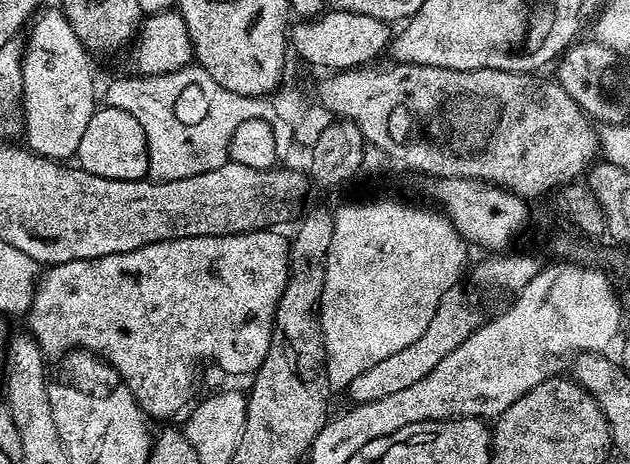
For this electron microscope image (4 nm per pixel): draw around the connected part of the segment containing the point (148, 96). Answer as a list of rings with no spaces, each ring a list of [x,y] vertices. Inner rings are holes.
[[[191,64],[182,70],[177,70],[171,74],[151,74],[149,76],[133,76],[134,78],[118,78],[106,90],[105,105],[115,106],[118,109],[129,110],[132,116],[138,118],[140,124],[145,127],[146,133],[151,139],[158,138],[158,151],[155,149],[152,154],[152,174],[159,182],[171,182],[180,180],[188,176],[203,174],[209,170],[215,170],[225,165],[230,160],[230,142],[240,126],[249,116],[256,115],[265,120],[273,128],[273,135],[276,136],[279,149],[286,149],[287,144],[293,143],[293,132],[290,124],[286,120],[280,120],[276,110],[272,108],[265,97],[248,98],[239,94],[229,92],[226,88],[220,88],[204,72],[201,66]],[[189,86],[199,86],[202,90],[207,90],[206,98],[210,103],[206,106],[206,115],[199,122],[181,122],[178,114],[174,111],[174,105],[178,102],[178,97],[185,92]]]

